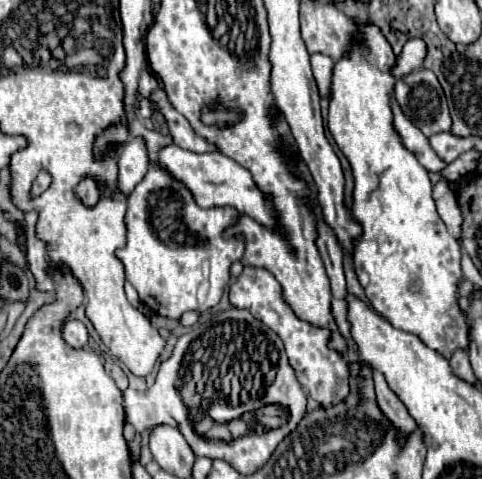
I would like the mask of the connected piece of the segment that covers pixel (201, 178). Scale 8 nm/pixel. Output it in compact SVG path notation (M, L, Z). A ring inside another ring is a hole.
M171 143L165 145L159 151L157 163L179 183L183 183L195 203L199 207L225 207L231 205L243 213L247 213L249 217L253 217L257 223L275 229L277 221L275 221L275 213L271 209L271 203L267 201L265 195L261 195L261 191L257 189L257 185L253 183L253 177L249 171L245 171L239 163L235 163L233 159L221 155L219 151L211 151L211 153L193 153L187 149L181 149L179 145Z

